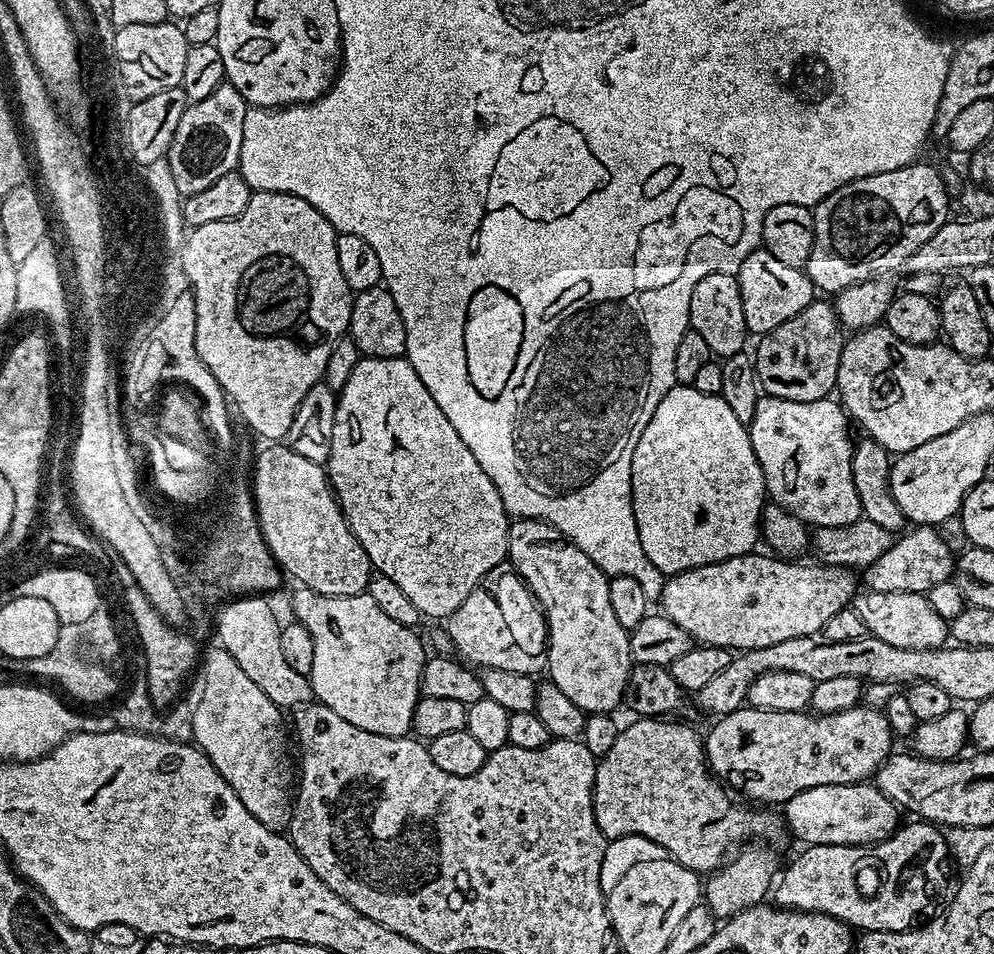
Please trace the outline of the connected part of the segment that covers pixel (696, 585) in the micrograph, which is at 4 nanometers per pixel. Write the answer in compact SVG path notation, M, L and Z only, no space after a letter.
M756 555L735 556L729 560L669 575L658 601L659 607L664 607L661 608L663 615L682 626L682 630L686 630L686 634L690 634L697 645L721 650L747 650L772 646L774 642L784 642L786 638L823 633L824 624L830 622L830 618L838 614L838 610L849 607L857 595L858 576L853 569L839 564L800 564L804 562Z

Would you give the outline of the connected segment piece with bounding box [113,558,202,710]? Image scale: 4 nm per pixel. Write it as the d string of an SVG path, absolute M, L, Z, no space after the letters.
M118 558L113 562L114 572L122 588L126 610L134 624L136 636L140 640L140 648L144 656L142 669L146 674L148 696L156 709L166 710L179 699L184 676L190 671L192 673L195 671L202 650L190 635L180 631L182 629L179 627L169 624L158 614L122 560Z

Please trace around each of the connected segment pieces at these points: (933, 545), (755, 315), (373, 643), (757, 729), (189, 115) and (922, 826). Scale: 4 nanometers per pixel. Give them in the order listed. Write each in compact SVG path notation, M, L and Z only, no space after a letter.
M916 526L911 530L913 532L905 531L899 538L893 539L890 550L886 550L886 554L882 554L882 558L875 560L869 568L863 569L862 580L863 583L864 580L868 583L867 591L926 594L931 588L938 586L938 582L953 579L954 551L940 537L941 529L936 526Z
M763 250L751 252L735 278L742 294L742 314L746 314L746 326L749 333L757 337L778 330L782 322L790 322L790 318L806 310L814 299L812 279L804 268L785 266L774 258L774 254Z
M303 586L297 587L295 590L297 592L292 596L292 612L296 616L293 617L306 626L306 630L310 632L310 638L314 640L314 664L310 677L313 697L330 710L334 710L334 714L338 714L338 718L346 718L346 722L350 722L350 726L358 726L362 730L370 730L370 734L382 734L383 736L405 735L411 729L414 706L422 695L420 691L420 674L426 659L425 641L421 637L419 640L415 636L417 633L413 629L402 626L402 622L394 622L394 618L389 618L374 603L374 598L368 596L367 592L359 592L353 596L327 596L326 594L318 594L314 590Z
M745 706L734 710L730 714L719 717L715 721L716 725L709 730L708 736L704 740L704 754L708 761L709 768L712 769L712 775L717 780L723 782L733 793L741 792L743 799L748 802L755 802L760 806L783 806L788 803L790 798L794 798L794 794L798 794L802 790L810 790L814 786L830 786L831 784L859 784L867 781L869 777L875 773L882 761L893 751L892 739L894 733L892 727L888 725L888 718L879 708L870 708L867 706L857 706L854 708L846 708L841 712L834 714L826 714L821 716L813 714L811 711L803 712L779 712L778 710L762 710L761 708L753 708Z
M225 82L218 86L218 90L214 90L214 94L193 100L185 108L167 154L170 174L174 176L181 197L198 194L198 190L206 190L206 186L222 178L222 174L239 169L242 126L246 122L249 107L242 94L238 94L232 84Z
M931 822L905 823L886 840L871 846L858 844L810 844L804 853L783 869L774 888L775 903L781 908L794 908L798 912L830 914L846 922L853 930L866 932L904 932L921 919L923 912L931 913L936 899L947 893L948 875L952 860L948 857L948 840L941 829Z

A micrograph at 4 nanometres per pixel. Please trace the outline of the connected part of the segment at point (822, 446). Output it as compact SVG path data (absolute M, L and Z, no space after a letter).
M761 395L754 410L752 423L747 425L754 454L764 471L767 495L805 525L825 528L846 526L861 519L860 499L854 471L854 436L848 433L850 417L835 399L814 402L790 402L782 398Z

